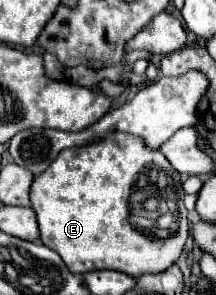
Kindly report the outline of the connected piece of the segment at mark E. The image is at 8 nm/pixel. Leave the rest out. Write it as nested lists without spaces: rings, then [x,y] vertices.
[[[107,134],[103,142],[93,142],[79,150],[63,150],[59,158],[31,184],[31,206],[37,214],[41,242],[55,250],[73,274],[91,270],[119,270],[127,276],[139,278],[143,274],[157,274],[177,262],[187,234],[187,210],[183,206],[181,176],[159,154],[129,138],[129,134]]]

